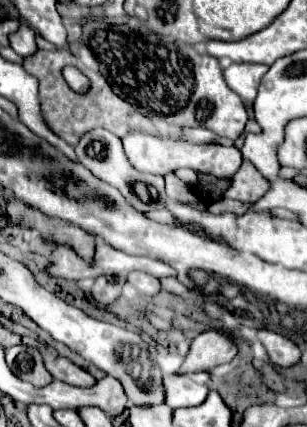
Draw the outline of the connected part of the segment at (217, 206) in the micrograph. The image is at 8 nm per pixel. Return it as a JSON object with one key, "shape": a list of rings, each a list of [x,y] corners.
{"shape":[[[219,200],[219,202],[213,202],[209,204],[209,212],[213,214],[219,214],[219,212],[233,212],[233,214],[245,214],[253,204],[243,204],[239,200]]]}

